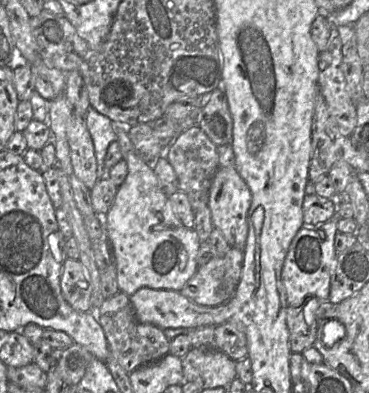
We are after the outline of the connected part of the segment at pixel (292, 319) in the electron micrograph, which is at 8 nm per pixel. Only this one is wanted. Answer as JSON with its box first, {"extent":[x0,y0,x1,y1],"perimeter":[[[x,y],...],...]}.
{"extent":[286,297,335,353],"perimeter":[[[310,297],[300,306],[287,307],[286,324],[289,331],[289,347],[292,352],[301,353],[313,345],[318,322],[331,318],[335,304],[328,299]]]}

